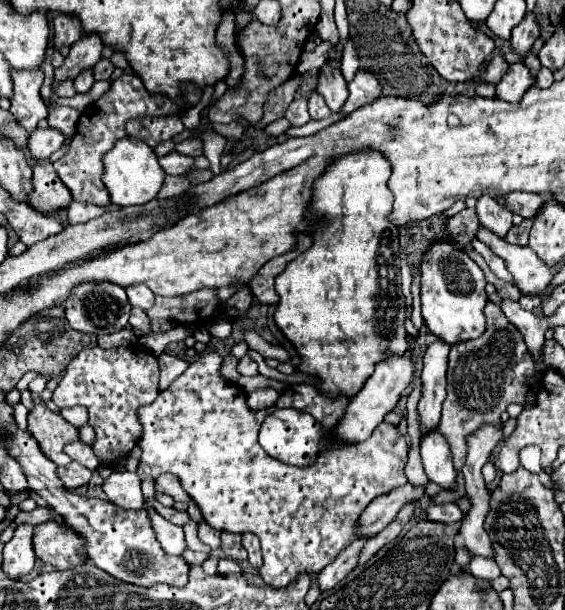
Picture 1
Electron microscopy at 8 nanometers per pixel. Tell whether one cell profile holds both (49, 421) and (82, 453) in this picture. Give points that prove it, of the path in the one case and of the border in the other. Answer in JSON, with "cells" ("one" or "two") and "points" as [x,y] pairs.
{"cells":"two","points":[[72,462],[72,459],[70,459],[70,457],[68,457],[68,455],[64,453],[64,447],[68,443],[73,443],[74,441],[79,440]]}

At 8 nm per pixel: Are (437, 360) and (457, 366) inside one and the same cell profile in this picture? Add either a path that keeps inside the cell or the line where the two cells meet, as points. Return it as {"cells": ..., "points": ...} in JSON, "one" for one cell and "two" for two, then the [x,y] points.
{"cells":"two","points":[[437,432],[441,419],[442,405],[447,395],[447,366],[449,361],[449,350],[451,349],[451,346]]}

